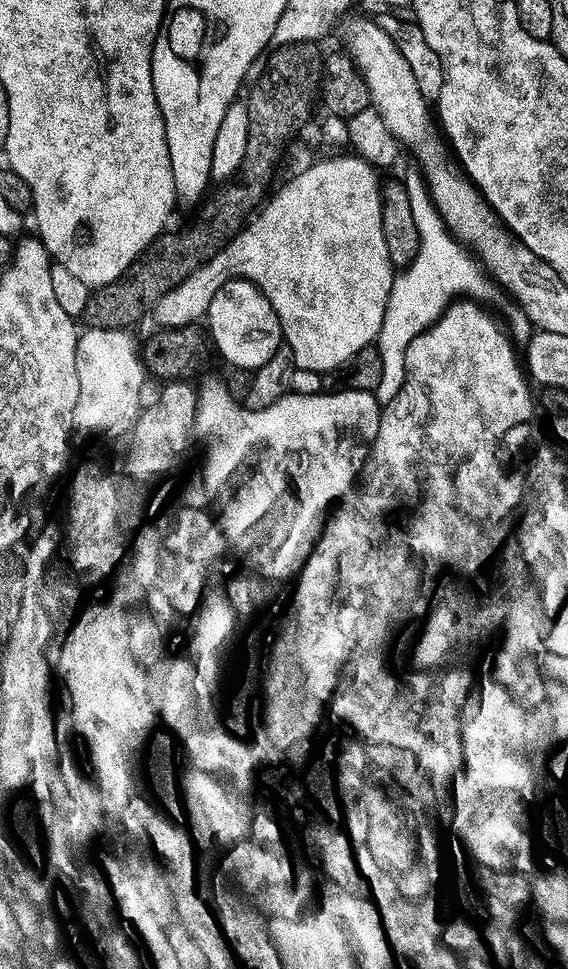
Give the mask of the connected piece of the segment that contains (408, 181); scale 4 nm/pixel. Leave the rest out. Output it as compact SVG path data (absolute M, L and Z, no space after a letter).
M410 170L405 177L403 176L402 183L406 187L416 228L418 228L418 234L420 235L420 253L408 268L403 269L397 275L390 294L386 318L382 322L382 330L378 341L380 357L382 358L382 386L378 393L381 405L394 402L394 398L402 390L405 377L404 352L410 346L410 342L414 342L414 338L423 334L432 325L437 324L449 304L457 298L467 298L481 306L493 306L492 304L500 304L503 300L506 300L505 293L501 291L496 281L489 277L479 259L475 255L469 254L469 251L460 241L445 228L444 219L437 212L436 205L432 202L425 175L422 172L420 174L416 170Z

